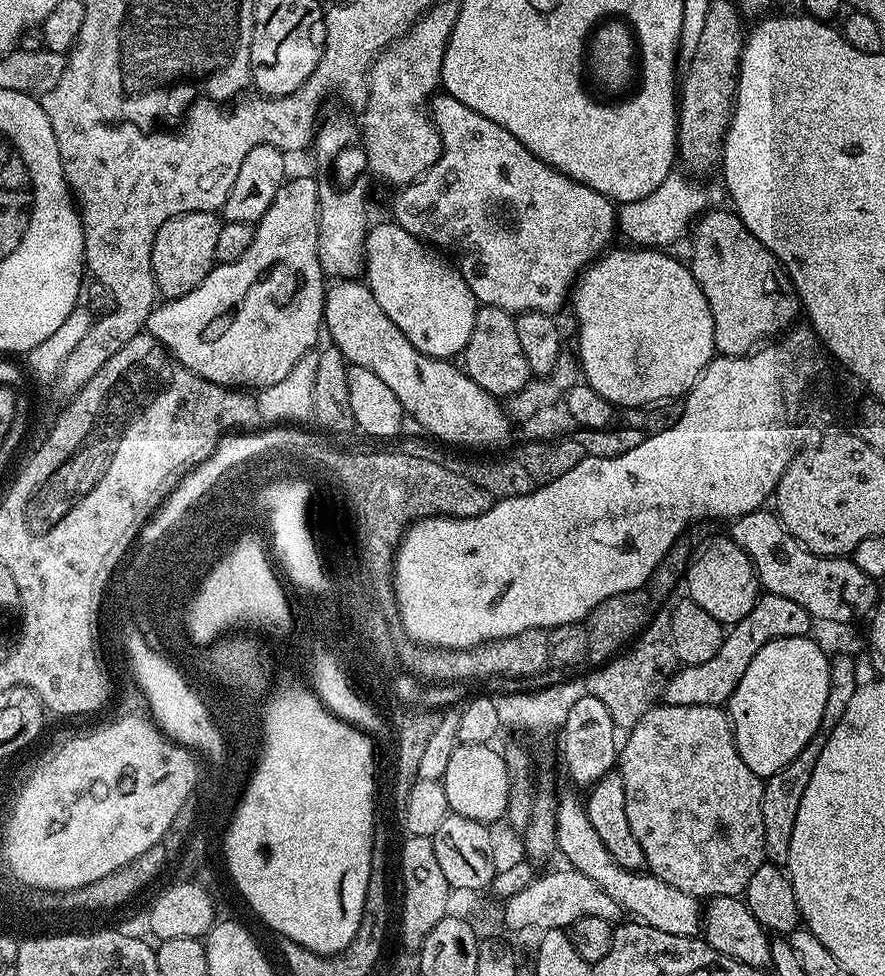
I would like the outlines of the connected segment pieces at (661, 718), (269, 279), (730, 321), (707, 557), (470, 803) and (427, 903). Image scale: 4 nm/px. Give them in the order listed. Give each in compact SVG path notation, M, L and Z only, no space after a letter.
M665 704L649 708L633 728L627 729L625 738L618 748L618 771L622 778L622 790L626 790L626 818L630 822L630 831L638 838L638 846L642 846L644 863L647 871L653 876L662 878L670 886L678 886L678 890L689 892L697 898L713 896L740 896L745 891L753 876L754 870L765 863L764 836L762 822L762 796L764 780L742 762L742 754L736 749L736 739L732 733L731 719L723 707L714 704Z
M311 175L296 176L285 179L284 185L274 194L274 202L270 202L270 210L256 224L254 242L250 242L250 250L242 254L229 264L216 264L206 274L204 281L194 290L182 294L173 300L164 300L159 306L153 308L148 316L146 325L147 335L154 339L169 352L179 364L186 366L194 374L198 374L203 380L209 380L215 384L220 384L223 388L234 388L237 390L263 390L274 386L274 382L282 382L290 370L302 357L309 355L313 351L312 347L316 344L316 339L322 336L322 325L324 323L324 293L326 291L326 277L322 266L318 262L318 186Z
M725 208L709 210L695 221L690 232L690 267L712 311L716 352L721 356L747 356L793 323L796 312L798 316L801 311L800 298L778 258L746 230L735 211Z
M727 535L712 540L704 549L695 553L686 573L687 599L693 600L706 614L710 614L720 624L731 626L737 624L758 599L758 581L752 569L752 559Z
M457 743L450 760L446 765L442 779L446 790L446 802L455 815L472 818L483 824L490 825L493 821L503 821L507 810L507 768L503 755L495 747L486 744Z
M405 835L403 839L404 845L400 848L400 880L404 883L404 905L400 908L400 936L412 947L412 950L416 950L426 938L426 934L430 934L430 930L434 930L434 926L438 926L438 922L442 922L442 918L449 915L450 889L446 882L446 874L442 874L438 866L438 857L434 854L432 837Z

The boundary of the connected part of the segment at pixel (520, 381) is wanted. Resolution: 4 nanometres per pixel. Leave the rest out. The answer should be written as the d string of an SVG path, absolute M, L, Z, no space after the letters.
M492 304L477 307L474 330L470 330L470 342L462 353L462 367L477 386L497 398L509 398L526 387L533 374L526 354L522 354L516 316Z

